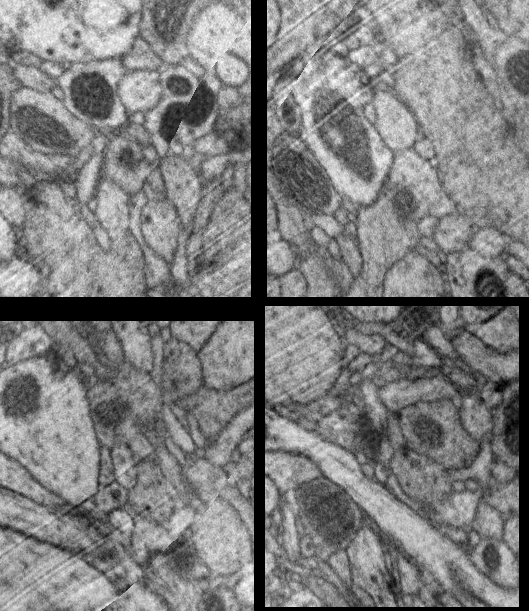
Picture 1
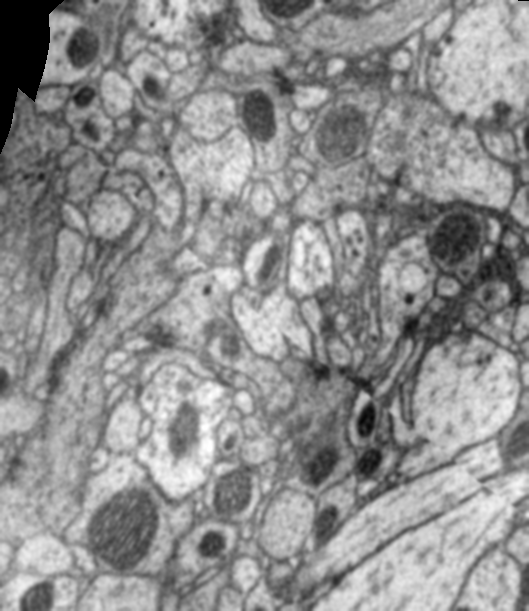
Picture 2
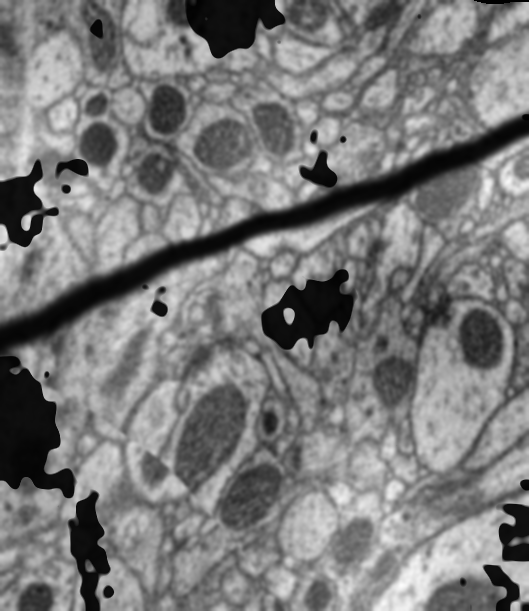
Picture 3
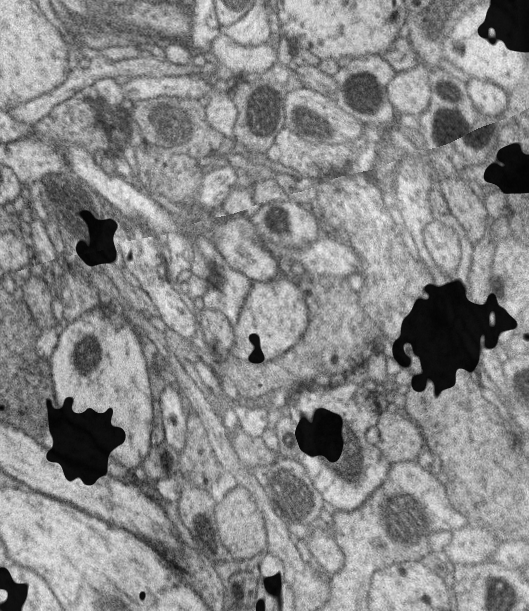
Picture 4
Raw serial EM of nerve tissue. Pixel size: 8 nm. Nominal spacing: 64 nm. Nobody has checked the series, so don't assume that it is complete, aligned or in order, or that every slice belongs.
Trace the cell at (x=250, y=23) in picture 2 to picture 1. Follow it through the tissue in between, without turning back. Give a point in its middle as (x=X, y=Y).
(x=505, y=333)

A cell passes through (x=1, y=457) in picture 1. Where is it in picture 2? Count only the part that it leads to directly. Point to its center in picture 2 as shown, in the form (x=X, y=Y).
(x=476, y=464)

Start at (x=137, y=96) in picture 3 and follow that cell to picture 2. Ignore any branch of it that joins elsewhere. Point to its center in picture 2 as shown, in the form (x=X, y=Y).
(x=116, y=93)

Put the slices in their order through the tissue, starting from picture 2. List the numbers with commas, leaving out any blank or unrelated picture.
2, 4, 1, 3

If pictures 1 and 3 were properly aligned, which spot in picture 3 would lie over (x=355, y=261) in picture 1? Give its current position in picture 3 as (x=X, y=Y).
(x=169, y=561)

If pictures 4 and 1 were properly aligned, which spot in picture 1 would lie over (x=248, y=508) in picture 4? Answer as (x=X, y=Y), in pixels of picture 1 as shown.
(x=231, y=522)

